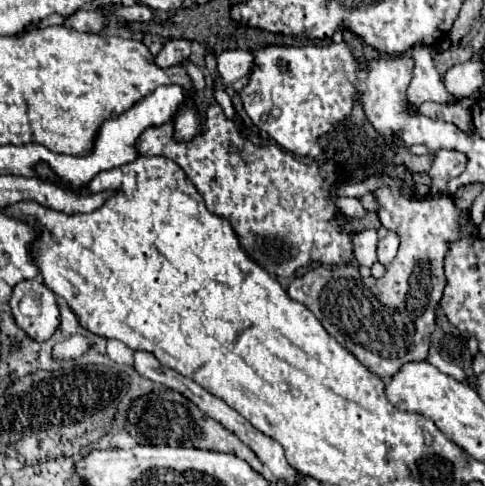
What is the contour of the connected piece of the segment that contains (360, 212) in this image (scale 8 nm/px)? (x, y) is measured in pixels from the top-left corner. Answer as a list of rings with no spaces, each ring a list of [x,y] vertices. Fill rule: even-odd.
[[[344,197],[342,201],[340,201],[340,207],[342,207],[342,211],[348,215],[348,217],[356,217],[356,219],[360,219],[360,217],[364,217],[368,211],[362,207],[362,203],[358,201],[358,199],[352,199],[352,197]]]

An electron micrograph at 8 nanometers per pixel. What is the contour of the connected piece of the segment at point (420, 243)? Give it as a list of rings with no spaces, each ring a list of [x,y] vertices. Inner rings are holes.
[[[384,187],[374,191],[380,201],[378,217],[388,231],[394,231],[400,239],[400,249],[394,261],[388,265],[384,277],[362,277],[354,265],[338,265],[338,267],[316,267],[308,273],[296,277],[288,287],[288,297],[306,305],[322,327],[346,349],[350,351],[368,371],[376,373],[380,379],[392,377],[404,363],[424,361],[428,357],[428,347],[434,331],[434,311],[438,301],[442,299],[442,289],[446,285],[444,279],[444,253],[448,249],[448,241],[454,241],[462,235],[458,221],[466,217],[454,205],[448,195],[430,195],[430,197],[406,197],[398,187]]]

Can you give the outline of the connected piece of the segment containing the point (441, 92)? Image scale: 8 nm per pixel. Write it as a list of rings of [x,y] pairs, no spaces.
[[[418,45],[414,49],[414,75],[412,83],[408,85],[408,101],[412,101],[416,107],[424,101],[436,101],[436,103],[454,103],[456,99],[446,91],[446,87],[440,81],[438,71],[434,69],[432,55],[428,47]]]

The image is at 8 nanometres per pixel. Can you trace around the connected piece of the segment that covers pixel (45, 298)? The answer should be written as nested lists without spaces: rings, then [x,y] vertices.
[[[20,281],[12,291],[12,313],[16,323],[36,341],[46,341],[60,325],[56,295],[40,281]]]

